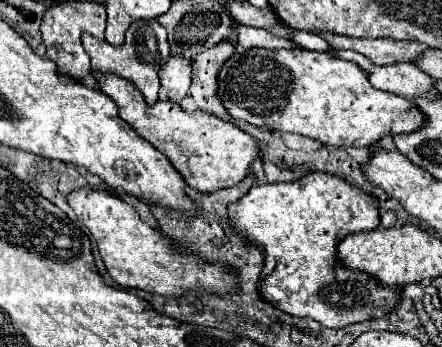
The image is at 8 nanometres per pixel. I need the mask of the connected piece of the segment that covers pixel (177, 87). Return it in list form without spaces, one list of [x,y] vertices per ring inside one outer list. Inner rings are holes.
[[[170,56],[168,62],[162,66],[162,70],[158,72],[160,82],[164,88],[170,90],[170,100],[172,102],[180,102],[192,82],[192,72],[194,72],[194,60],[186,58],[186,56]]]

